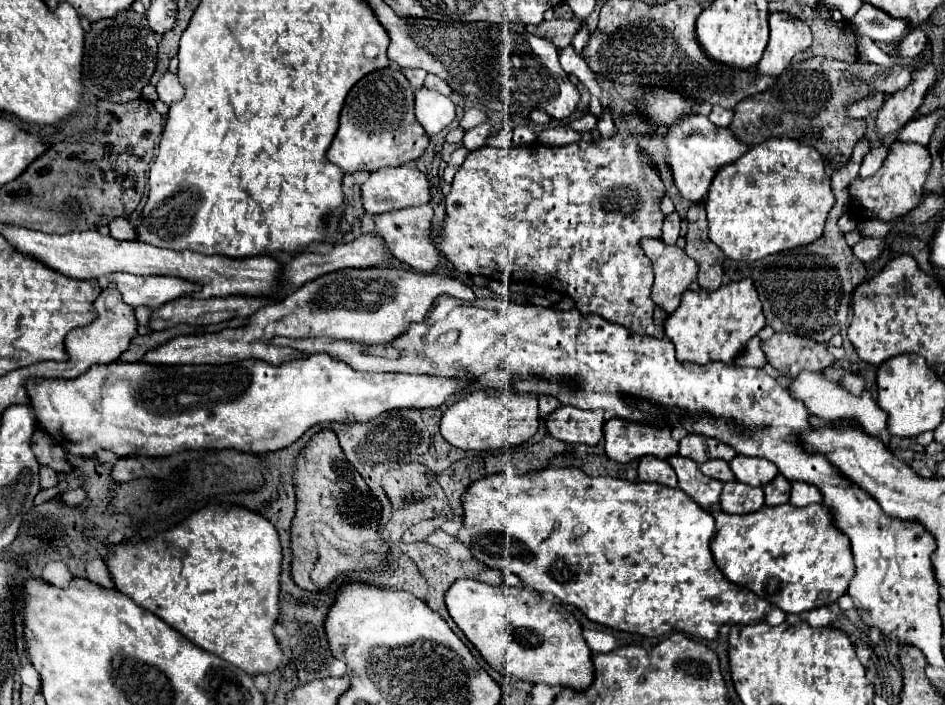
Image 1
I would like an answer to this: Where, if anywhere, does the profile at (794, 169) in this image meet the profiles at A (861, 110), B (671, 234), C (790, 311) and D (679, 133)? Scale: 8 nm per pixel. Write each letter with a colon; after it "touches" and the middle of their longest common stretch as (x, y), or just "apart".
A: apart
B: apart
C: touches (797, 246)
D: touches (721, 167)

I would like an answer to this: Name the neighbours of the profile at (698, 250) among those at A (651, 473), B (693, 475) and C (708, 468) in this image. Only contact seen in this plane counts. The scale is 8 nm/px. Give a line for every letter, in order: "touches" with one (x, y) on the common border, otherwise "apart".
A: apart
B: apart
C: apart

